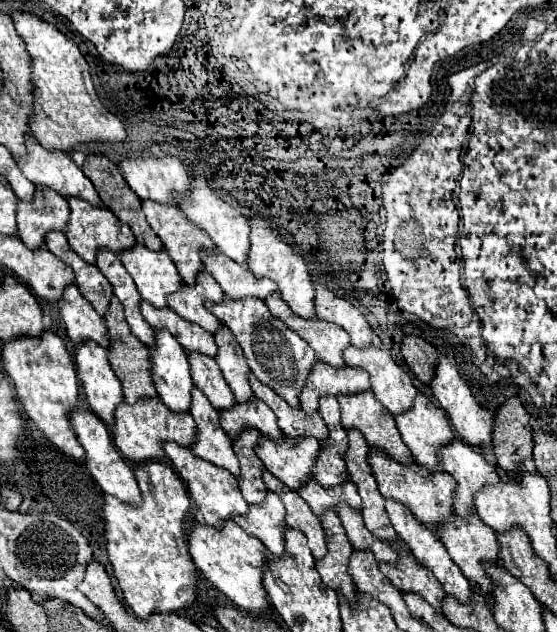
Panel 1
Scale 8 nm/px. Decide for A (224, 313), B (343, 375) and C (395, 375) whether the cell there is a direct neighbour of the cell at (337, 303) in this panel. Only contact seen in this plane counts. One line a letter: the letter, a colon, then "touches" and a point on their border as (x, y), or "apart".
A: apart
B: apart
C: touches (362, 347)

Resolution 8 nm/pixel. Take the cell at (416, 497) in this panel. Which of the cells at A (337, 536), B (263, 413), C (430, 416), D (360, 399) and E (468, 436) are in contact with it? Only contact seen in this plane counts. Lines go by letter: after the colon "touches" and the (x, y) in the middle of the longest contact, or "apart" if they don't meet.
A: apart
B: apart
C: touches (427, 466)
D: touches (390, 456)
E: apart

